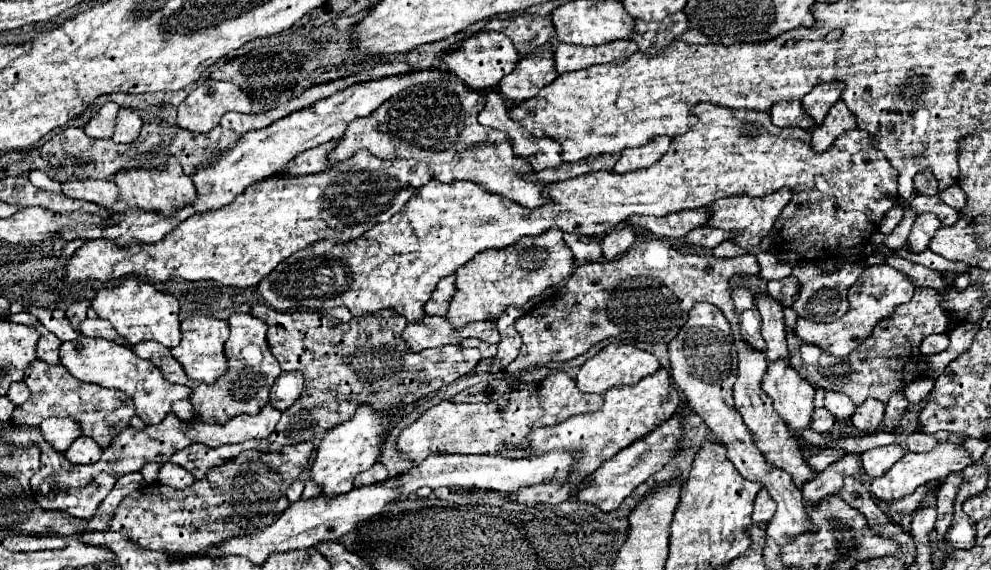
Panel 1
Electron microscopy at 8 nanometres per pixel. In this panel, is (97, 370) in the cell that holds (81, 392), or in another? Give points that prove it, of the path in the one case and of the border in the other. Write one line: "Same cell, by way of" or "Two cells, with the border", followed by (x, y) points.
Two cells, with the border (60, 364), (66, 367), (80, 381), (124, 391), (125, 394), (128, 394), (133, 399), (136, 406), (136, 416)

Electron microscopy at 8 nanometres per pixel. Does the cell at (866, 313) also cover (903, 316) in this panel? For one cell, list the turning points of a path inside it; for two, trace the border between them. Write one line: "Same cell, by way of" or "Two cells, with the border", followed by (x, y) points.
Two cells, with the border (853, 351), (872, 334), (878, 323), (891, 319), (894, 311), (899, 306), (909, 303), (917, 287)

